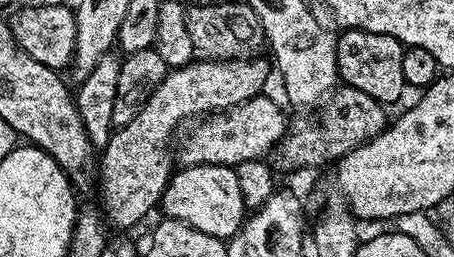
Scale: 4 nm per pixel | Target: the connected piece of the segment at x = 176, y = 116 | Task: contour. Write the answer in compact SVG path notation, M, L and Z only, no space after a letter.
M196 58L185 66L170 69L138 114L124 128L115 128L109 142L101 150L97 180L101 188L103 184L103 200L107 203L108 214L121 227L131 228L141 223L154 208L158 209L173 175L173 152L167 147L179 123L226 112L228 108L236 108L249 98L260 95L271 69L272 65L266 64L263 58Z

